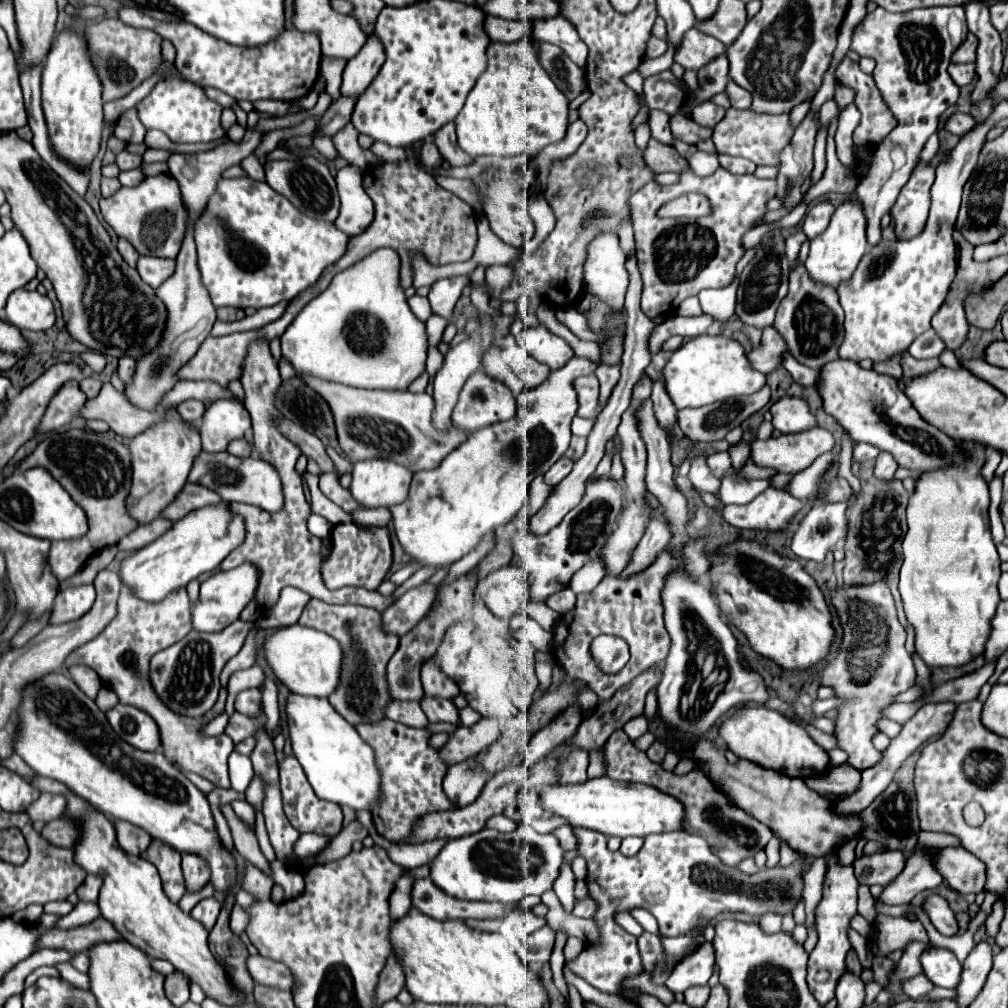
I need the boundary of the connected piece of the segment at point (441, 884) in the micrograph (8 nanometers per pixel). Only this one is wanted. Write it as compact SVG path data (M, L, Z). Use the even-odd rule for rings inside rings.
M518 826L514 832L506 832L506 834L484 828L482 832L462 836L444 844L438 856L430 862L430 880L442 892L458 900L486 900L486 902L516 904L528 894L542 896L546 890L550 890L562 864L564 864L564 850L560 848L558 840L554 840L552 834L538 834L532 826Z

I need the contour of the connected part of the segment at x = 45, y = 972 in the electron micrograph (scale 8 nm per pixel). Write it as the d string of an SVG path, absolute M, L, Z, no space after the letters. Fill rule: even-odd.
M42 966L42 968L36 968L28 978L26 978L26 986L32 986L40 976L60 976L58 970L54 966Z

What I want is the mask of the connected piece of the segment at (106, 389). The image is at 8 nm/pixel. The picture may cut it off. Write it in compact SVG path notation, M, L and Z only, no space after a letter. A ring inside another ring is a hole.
M104 384L100 394L94 400L86 402L86 408L82 410L82 418L86 420L104 420L110 424L110 428L120 438L134 438L146 428L158 424L164 420L162 410L144 410L136 408L130 400L126 400L124 394L114 390L112 384Z

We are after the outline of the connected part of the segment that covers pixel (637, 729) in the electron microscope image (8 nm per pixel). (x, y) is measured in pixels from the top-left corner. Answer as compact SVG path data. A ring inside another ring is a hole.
M636 716L636 718L628 720L628 722L622 726L622 730L624 730L632 740L636 740L636 738L642 736L644 732L648 732L648 720L646 720L646 716Z

